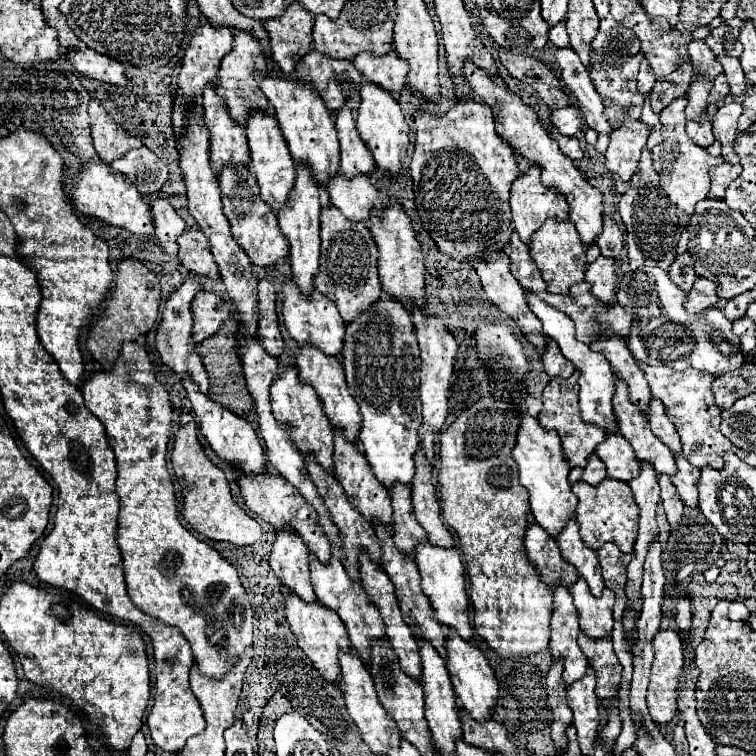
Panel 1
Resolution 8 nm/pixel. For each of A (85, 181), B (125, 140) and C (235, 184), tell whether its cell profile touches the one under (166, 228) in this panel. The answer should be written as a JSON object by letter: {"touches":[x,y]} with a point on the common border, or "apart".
{"A":{"touches":[153,220]},"B":"apart","C":"apart"}

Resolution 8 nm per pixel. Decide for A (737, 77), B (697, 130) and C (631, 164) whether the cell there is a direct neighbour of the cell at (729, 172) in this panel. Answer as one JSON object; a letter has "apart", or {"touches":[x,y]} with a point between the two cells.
{"A":"apart","B":"apart","C":"apart"}

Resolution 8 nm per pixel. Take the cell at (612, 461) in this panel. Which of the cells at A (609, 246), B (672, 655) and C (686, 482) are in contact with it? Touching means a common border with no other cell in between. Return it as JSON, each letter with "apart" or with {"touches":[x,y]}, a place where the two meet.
{"A":"apart","B":"apart","C":"apart"}

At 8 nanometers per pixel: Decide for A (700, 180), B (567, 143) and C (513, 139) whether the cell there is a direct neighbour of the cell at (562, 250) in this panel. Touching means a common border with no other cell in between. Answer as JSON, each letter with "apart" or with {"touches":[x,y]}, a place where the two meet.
{"A":"apart","B":"apart","C":{"touches":[577,231]}}

